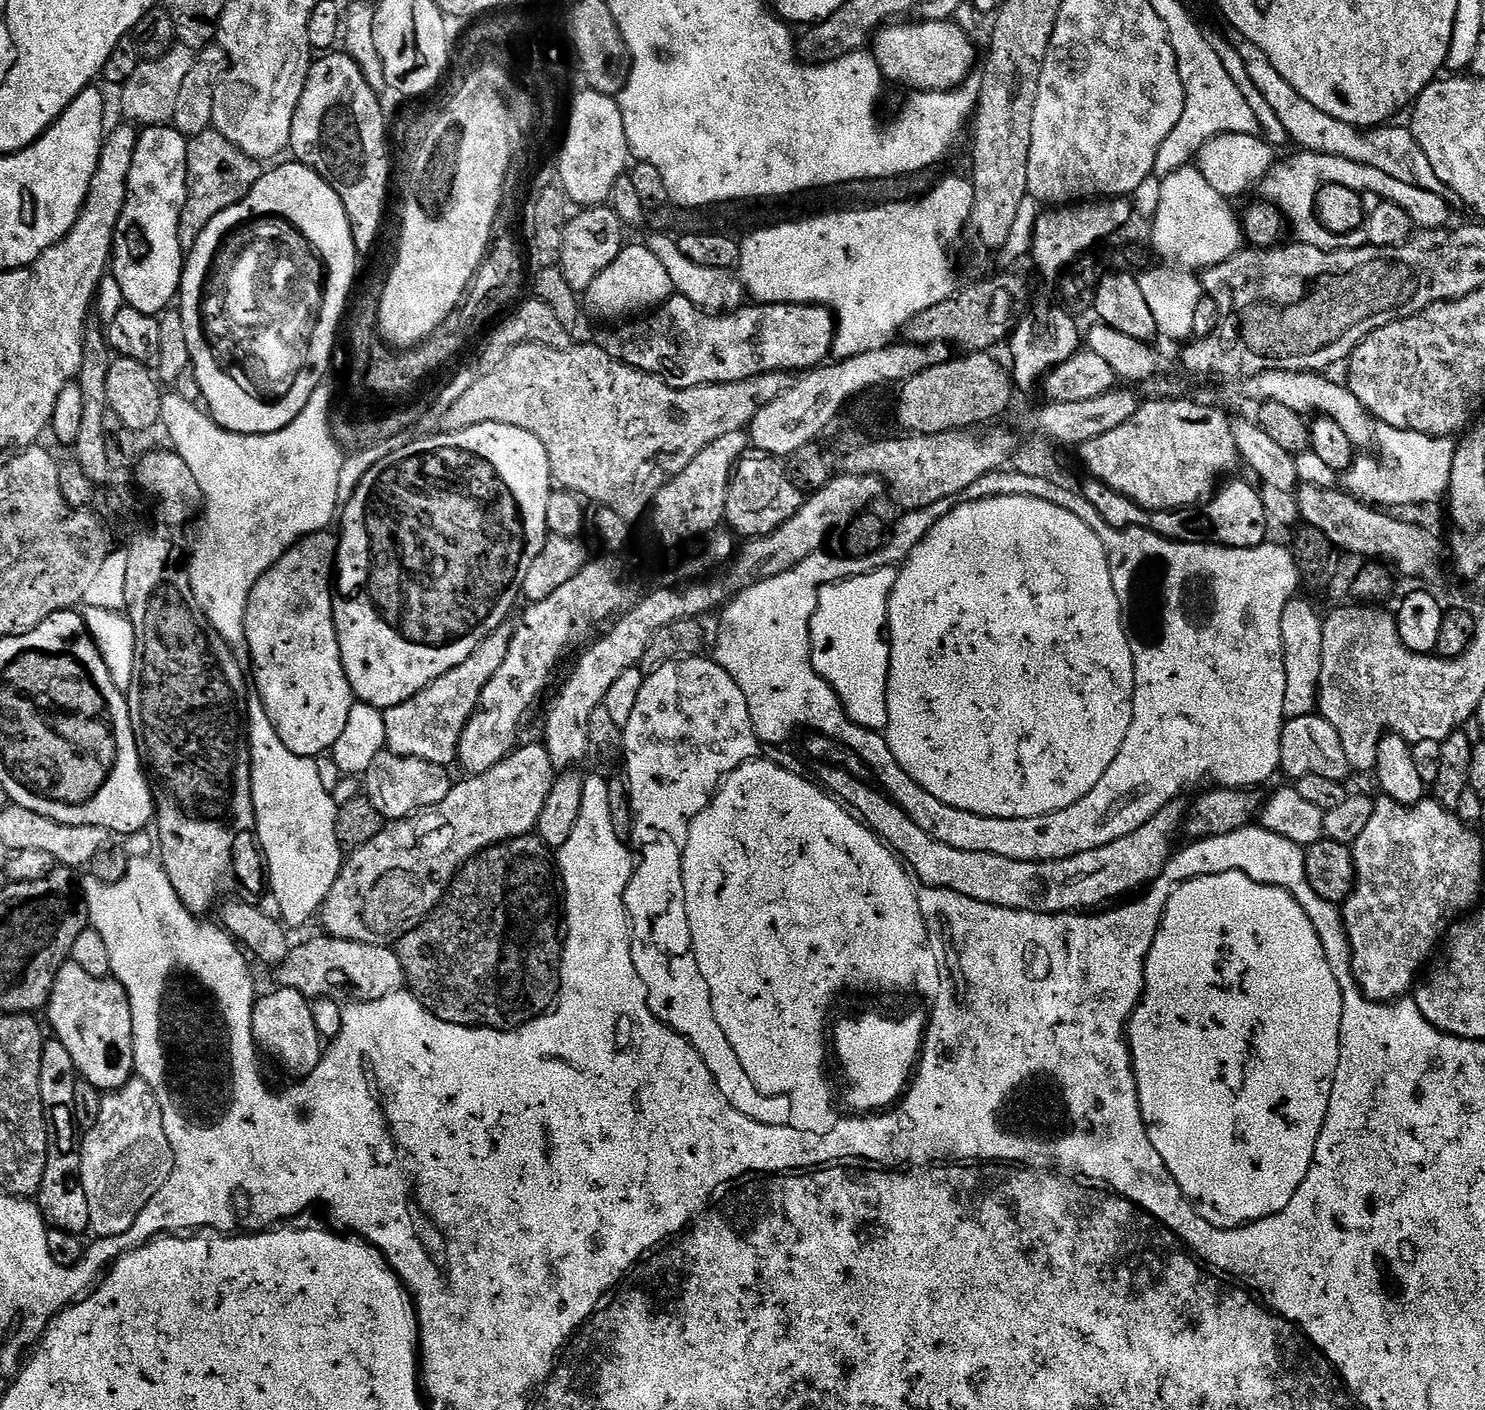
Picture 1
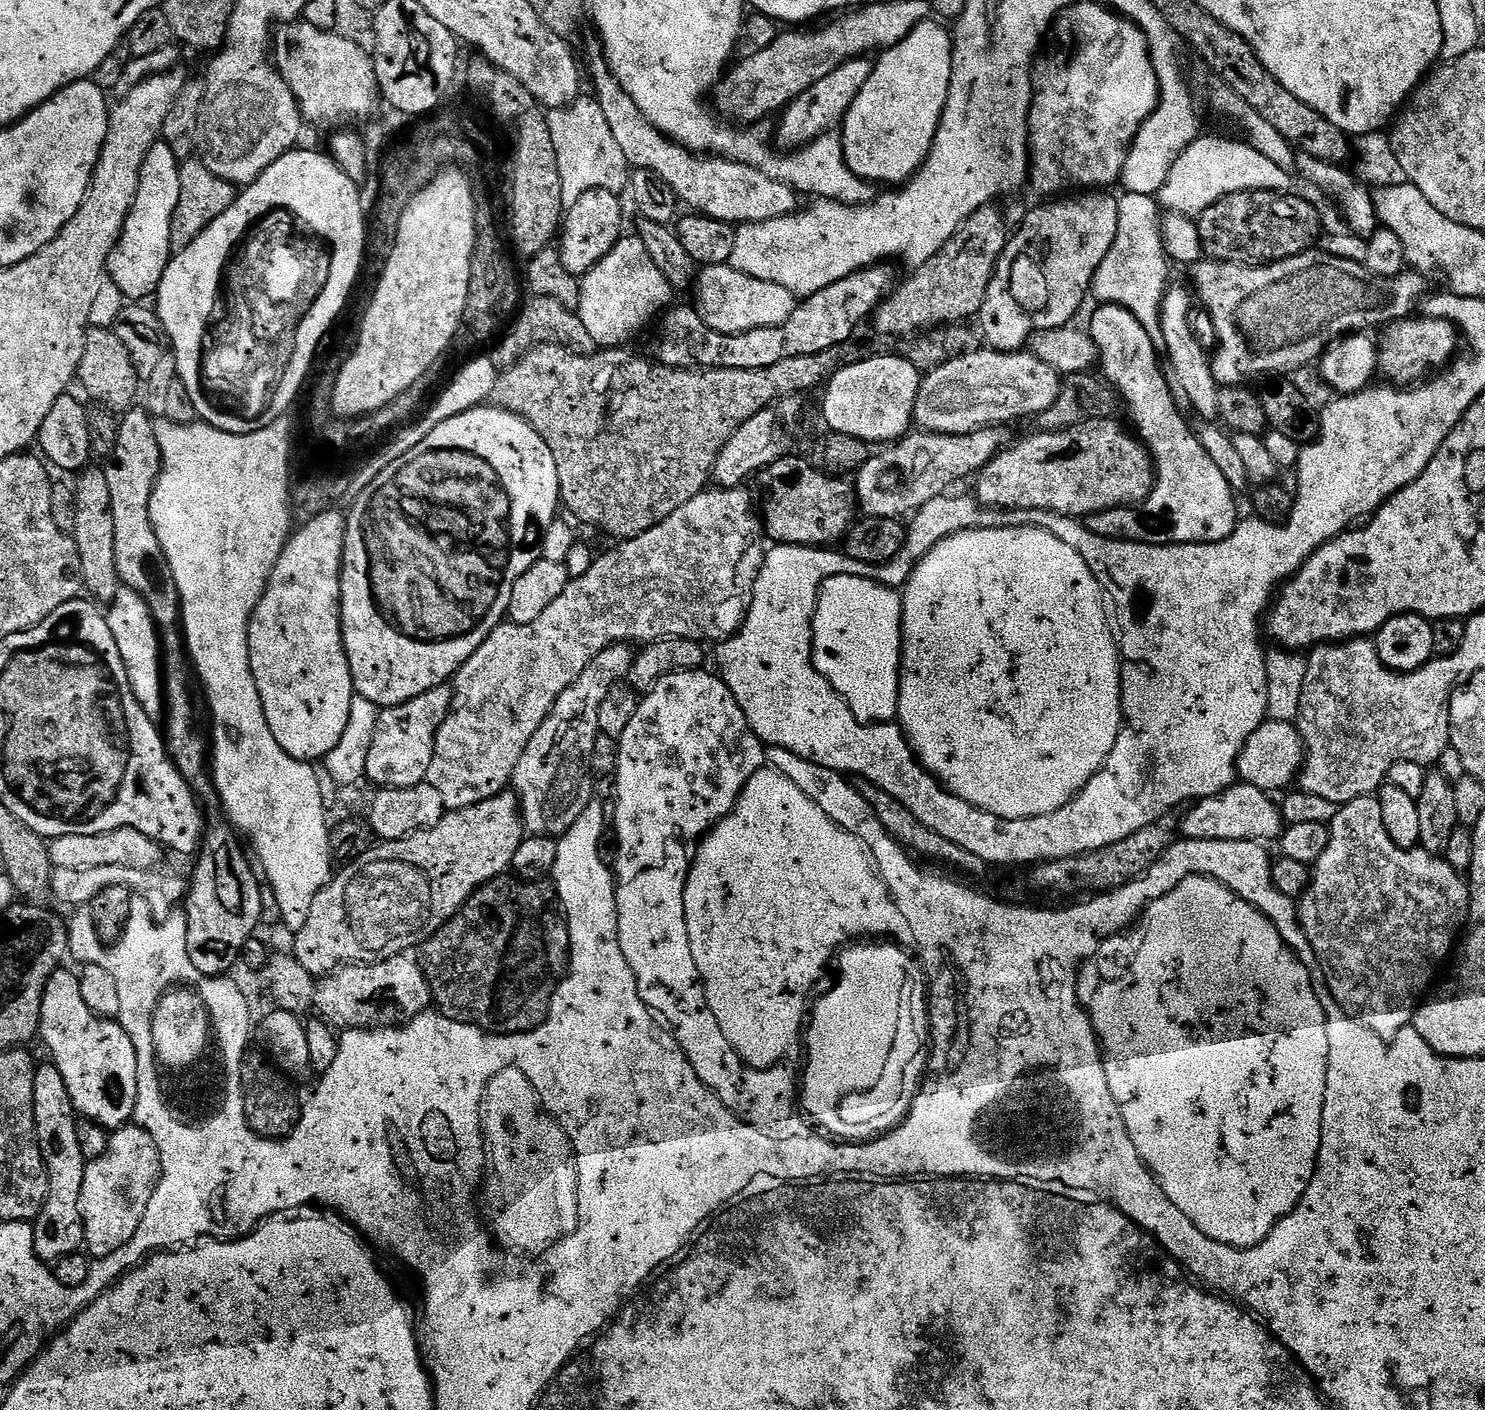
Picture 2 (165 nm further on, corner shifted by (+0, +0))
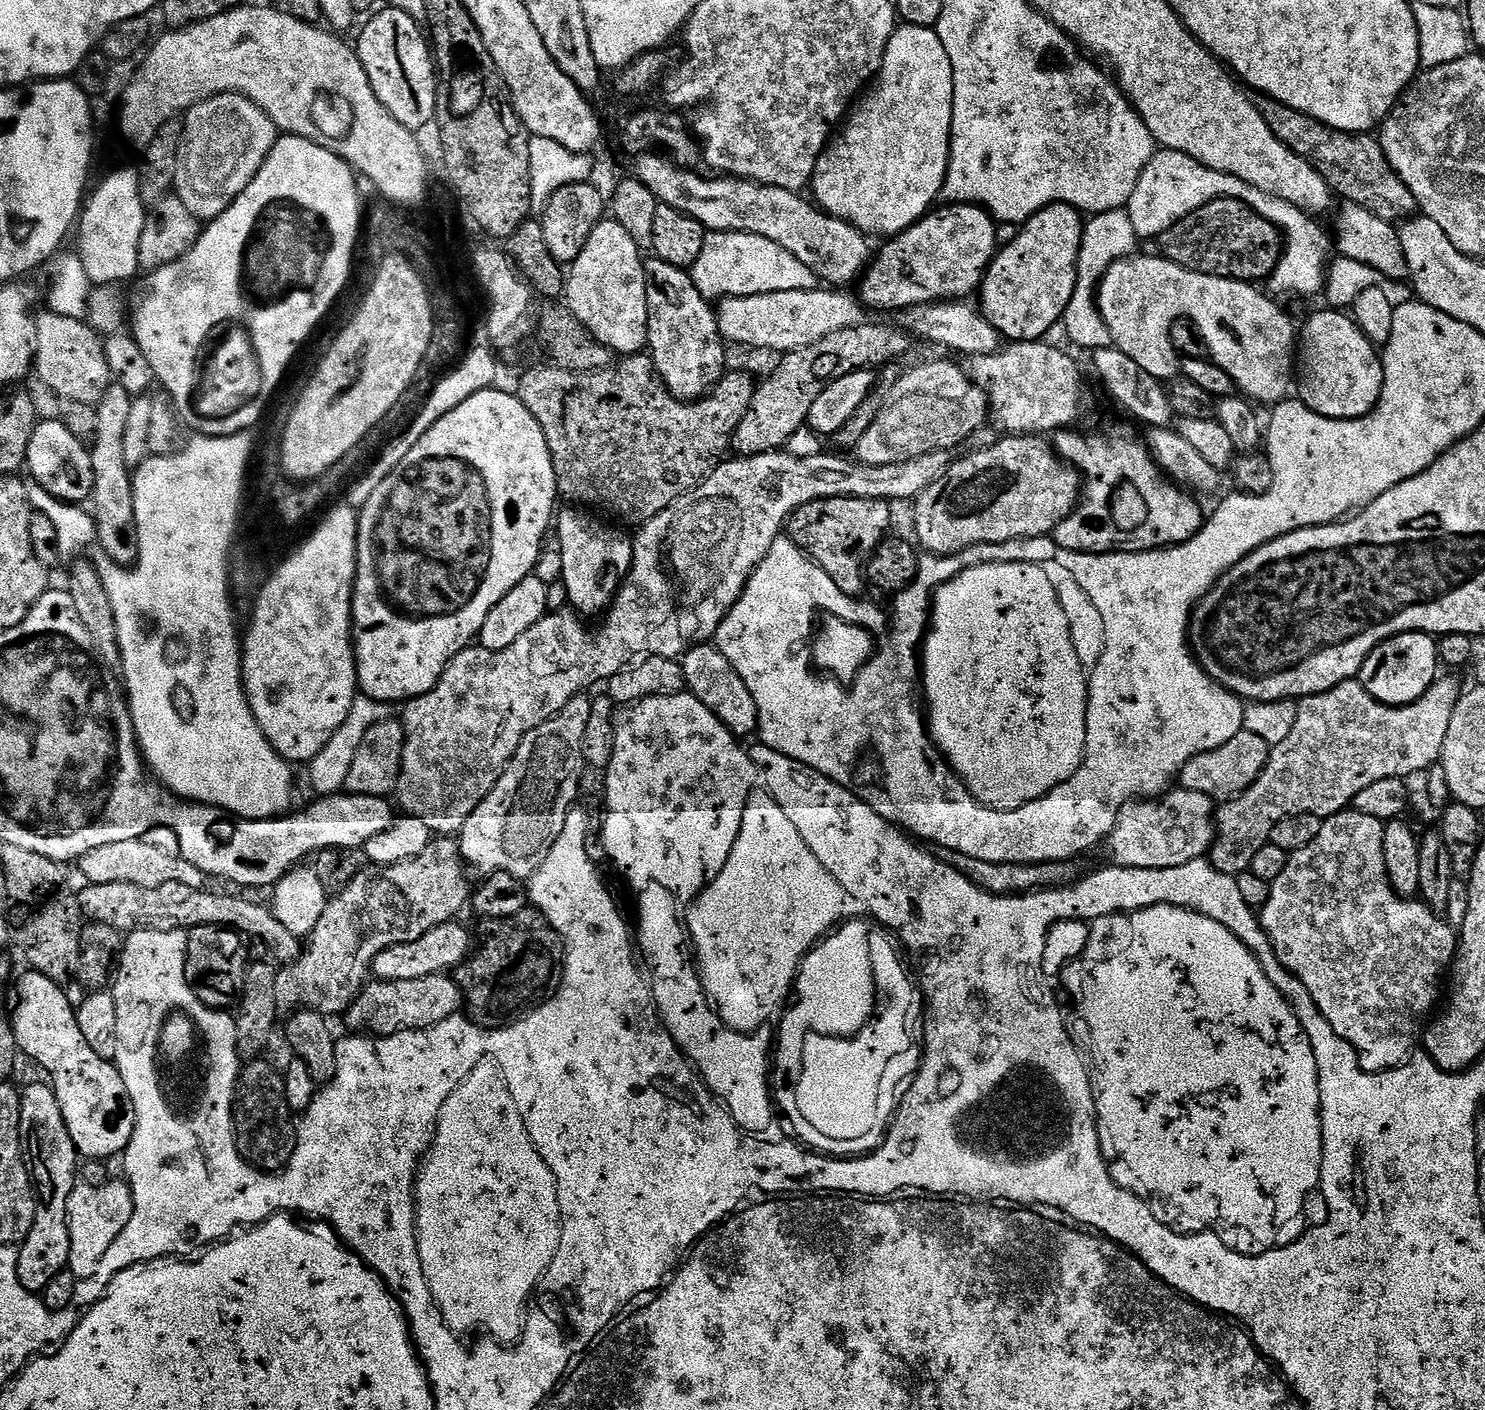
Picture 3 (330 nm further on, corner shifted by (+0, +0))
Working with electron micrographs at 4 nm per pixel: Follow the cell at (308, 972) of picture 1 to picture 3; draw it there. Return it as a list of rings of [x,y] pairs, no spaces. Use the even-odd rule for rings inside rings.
[[[448,974],[427,976],[425,980],[376,980],[365,983],[360,989],[360,995],[348,1009],[346,1019],[352,1027],[349,1029],[367,1030],[373,1037],[383,1038],[399,1032],[419,1032],[422,1028],[435,1028],[443,1020],[457,1015],[463,1004],[464,993]]]

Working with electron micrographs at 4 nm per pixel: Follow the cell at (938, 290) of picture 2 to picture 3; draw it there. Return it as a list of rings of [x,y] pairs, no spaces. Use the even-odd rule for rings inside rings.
[[[865,322],[846,330],[834,330],[818,342],[783,353],[781,365],[756,384],[756,393],[736,428],[734,448],[740,456],[783,449],[800,427],[807,425],[810,408],[828,384],[860,369],[880,370],[908,352],[910,336],[903,327]]]

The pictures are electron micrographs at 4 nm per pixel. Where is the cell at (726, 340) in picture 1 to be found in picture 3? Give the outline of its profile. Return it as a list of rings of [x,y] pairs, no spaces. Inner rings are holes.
[[[978,204],[943,207],[929,211],[911,228],[891,237],[877,256],[875,253],[858,280],[858,299],[865,309],[888,312],[891,308],[911,310],[937,302],[960,302],[984,283],[984,274],[998,251],[997,221]]]

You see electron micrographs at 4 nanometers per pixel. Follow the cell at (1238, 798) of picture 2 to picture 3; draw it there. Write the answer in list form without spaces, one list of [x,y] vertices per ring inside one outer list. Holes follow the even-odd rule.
[[[1177,787],[1169,789],[1157,798],[1140,798],[1127,804],[1119,814],[1115,828],[1108,836],[1106,847],[1113,858],[1112,862],[1121,868],[1170,869],[1186,862],[1203,859],[1210,851],[1215,840],[1216,804],[1213,797]]]

